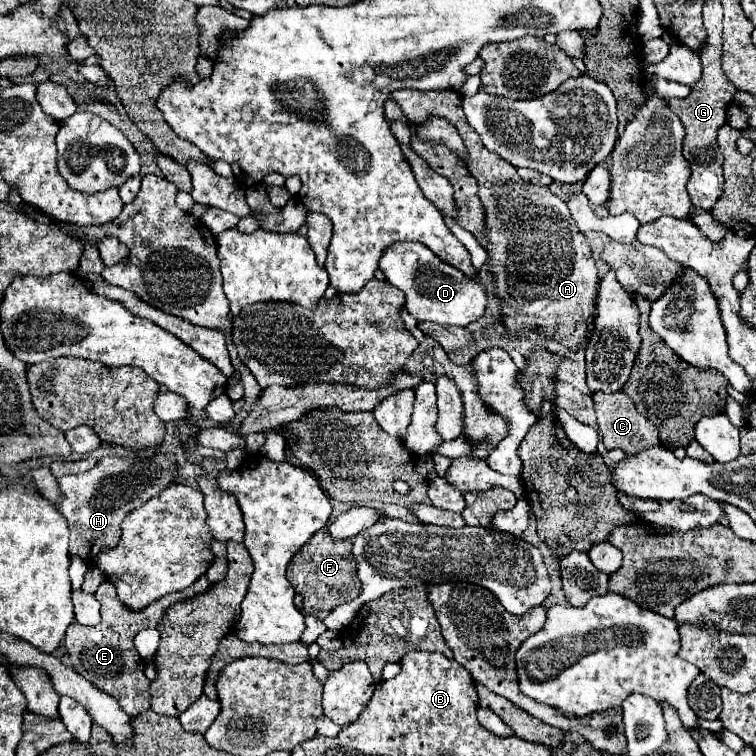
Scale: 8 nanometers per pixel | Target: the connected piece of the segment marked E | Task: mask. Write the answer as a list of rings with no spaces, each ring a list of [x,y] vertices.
[[[200,576],[192,586],[186,590],[178,590],[172,594],[166,594],[164,598],[152,602],[152,606],[146,606],[144,610],[130,610],[124,602],[120,602],[116,594],[116,586],[110,580],[104,580],[96,592],[98,602],[102,604],[102,622],[98,626],[80,626],[80,624],[70,624],[66,630],[66,650],[72,660],[72,666],[76,672],[80,672],[94,688],[110,694],[112,698],[118,700],[120,708],[128,716],[142,714],[144,710],[150,708],[150,698],[148,698],[148,678],[144,676],[144,660],[136,654],[132,638],[142,630],[142,628],[156,628],[164,612],[178,600],[192,598],[194,594],[202,594],[208,590],[208,578]]]

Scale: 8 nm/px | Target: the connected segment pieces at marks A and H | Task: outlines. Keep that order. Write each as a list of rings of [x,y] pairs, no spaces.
[[[404,88],[392,92],[392,98],[412,122],[422,124],[438,116],[448,120],[462,136],[468,152],[468,170],[478,182],[478,198],[486,216],[486,262],[494,274],[496,296],[504,300],[500,312],[508,332],[516,336],[524,330],[538,330],[544,338],[558,340],[576,350],[586,340],[586,326],[596,314],[600,276],[590,244],[574,224],[566,202],[548,188],[524,182],[510,162],[484,148],[480,136],[466,122],[462,94],[454,90],[420,92]]]
[[[158,454],[148,460],[130,458],[102,458],[98,464],[82,474],[62,476],[58,488],[62,500],[56,508],[64,514],[70,528],[70,556],[96,566],[96,558],[102,550],[114,548],[120,540],[120,524],[128,512],[142,506],[148,498],[160,494],[178,474],[178,466],[172,456]]]

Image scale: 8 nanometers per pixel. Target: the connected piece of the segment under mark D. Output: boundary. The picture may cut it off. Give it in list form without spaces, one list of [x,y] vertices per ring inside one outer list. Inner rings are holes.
[[[394,242],[390,244],[378,262],[378,268],[386,276],[386,282],[400,288],[406,296],[408,312],[418,320],[430,320],[436,324],[468,326],[470,322],[482,318],[486,308],[484,286],[476,278],[464,278],[464,274],[446,262],[442,262],[432,250],[422,242]]]

